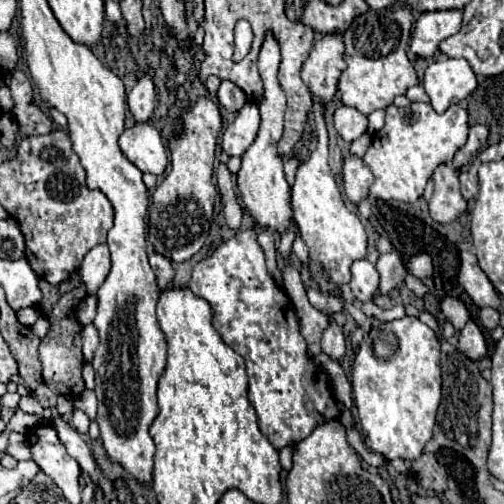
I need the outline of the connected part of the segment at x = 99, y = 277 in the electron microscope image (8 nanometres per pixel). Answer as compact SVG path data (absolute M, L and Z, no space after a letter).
M96 245L92 247L82 265L80 265L80 273L82 273L82 281L86 285L88 295L94 295L98 291L98 287L104 283L106 275L110 271L110 251L108 245Z

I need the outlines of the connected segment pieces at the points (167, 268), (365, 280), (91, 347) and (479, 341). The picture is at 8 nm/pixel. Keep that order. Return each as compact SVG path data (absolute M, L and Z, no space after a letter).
M148 253L148 259L150 259L150 265L152 265L154 273L156 273L158 287L166 289L168 283L172 283L172 277L174 277L170 261L164 255L160 255L160 253Z
M358 259L352 263L350 271L352 271L350 289L356 295L356 299L360 299L364 303L372 301L374 291L378 289L378 271L376 271L374 263L370 263L368 259Z
M86 325L82 329L82 351L84 351L84 359L86 363L90 363L94 359L94 351L98 347L98 331L94 325Z
M468 321L464 325L464 329L460 331L460 337L458 337L458 349L470 357L472 361L478 361L480 357L486 355L486 339L480 331L480 327L474 323L474 321Z

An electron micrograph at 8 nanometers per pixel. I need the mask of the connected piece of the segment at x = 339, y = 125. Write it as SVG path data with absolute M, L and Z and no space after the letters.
M338 105L334 111L334 125L338 135L352 143L354 139L358 139L360 135L366 133L368 127L368 119L354 107L346 107L346 105Z

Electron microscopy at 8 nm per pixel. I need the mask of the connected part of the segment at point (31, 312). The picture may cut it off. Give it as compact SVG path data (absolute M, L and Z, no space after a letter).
M27 307L17 312L17 318L22 325L31 327L39 317L39 311L35 307Z

